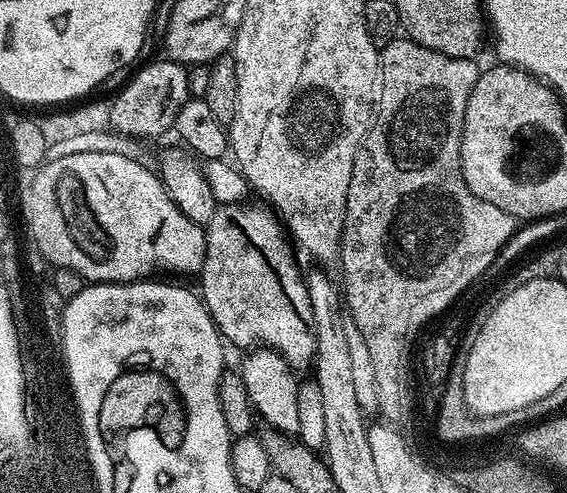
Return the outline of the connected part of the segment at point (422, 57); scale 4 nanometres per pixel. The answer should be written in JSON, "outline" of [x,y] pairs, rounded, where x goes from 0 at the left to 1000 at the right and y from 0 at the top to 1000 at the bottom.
{"outline":[[[697,77],[686,81],[683,89],[672,91],[670,112],[667,118],[667,134],[670,140],[670,193],[663,203],[663,225],[656,235],[656,249],[653,254],[651,268],[646,270],[646,282],[638,288],[638,298],[633,300],[628,320],[624,323],[624,335],[621,337],[621,369],[614,377],[614,410],[610,412],[610,440],[607,442],[607,458],[603,460],[603,497],[596,509],[596,535],[600,546],[603,544],[603,576],[600,568],[600,584],[607,594],[607,625],[614,635],[616,647],[628,653],[628,661],[635,669],[635,677],[642,682],[642,694],[649,694],[649,718],[656,718],[656,742],[663,751],[663,799],[668,801],[668,824],[667,836],[672,838],[683,854],[695,850],[705,850],[707,842],[716,836],[718,826],[718,799],[716,799],[716,775],[720,773],[720,700],[723,698],[725,675],[737,665],[737,657],[743,657],[746,643],[758,641],[758,635],[767,633],[767,627],[780,625],[781,617],[787,617],[788,609],[794,609],[795,598],[801,592],[808,592],[808,586],[815,584],[817,576],[822,576],[829,562],[838,560],[838,554],[850,554],[857,558],[864,552],[864,523],[871,517],[871,511],[882,515],[884,503],[903,485],[910,469],[910,442],[903,434],[896,434],[889,426],[882,426],[882,418],[868,418],[868,410],[854,410],[854,402],[840,402],[840,394],[832,394],[832,385],[825,385],[825,377],[818,369],[818,353],[815,351],[815,331],[811,329],[811,296],[815,294],[815,266],[818,264],[818,223],[822,221],[822,209],[825,199],[832,191],[832,174],[840,174],[843,156],[847,152],[847,136],[843,138],[845,124],[841,120],[820,122],[818,118],[794,118],[785,110],[771,108],[769,101],[758,101],[751,93],[737,91],[727,79],[721,77]]]}

